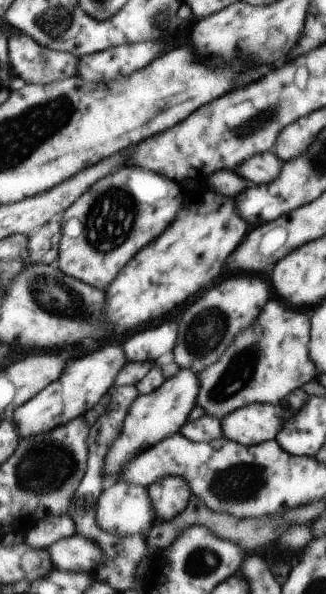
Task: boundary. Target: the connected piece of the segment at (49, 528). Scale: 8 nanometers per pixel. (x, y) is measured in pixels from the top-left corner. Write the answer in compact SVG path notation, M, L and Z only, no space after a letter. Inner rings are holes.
M52 516L38 522L26 535L25 543L34 549L48 550L54 543L77 535L76 523L67 516Z

